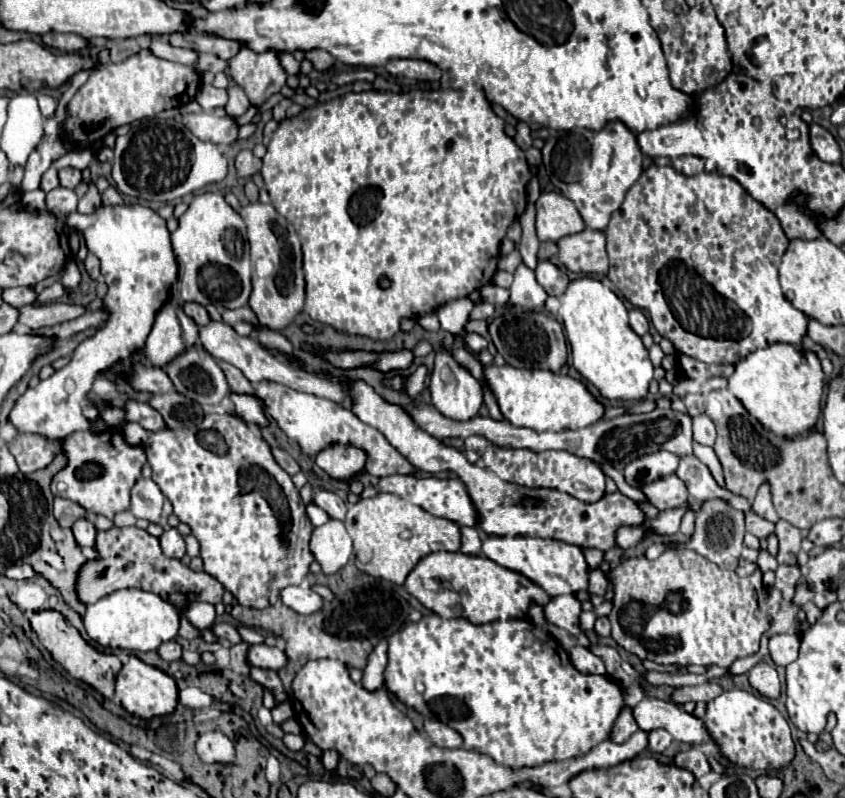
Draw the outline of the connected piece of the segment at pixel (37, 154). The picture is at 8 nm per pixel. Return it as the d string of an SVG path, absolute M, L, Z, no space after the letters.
M45 135L39 145L35 147L35 151L29 155L29 161L24 166L24 177L22 181L23 191L33 191L39 187L41 175L53 165L55 159L59 159L61 155L65 155L65 147L63 145L55 145L49 141L49 137Z

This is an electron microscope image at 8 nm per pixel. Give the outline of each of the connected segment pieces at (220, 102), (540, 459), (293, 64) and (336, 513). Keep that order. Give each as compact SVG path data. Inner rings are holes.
M203 85L199 89L199 95L195 97L203 111L211 113L215 107L225 107L227 103L227 89L217 89L213 85Z
M511 449L511 481L521 487L533 489L557 489L569 493L571 497L583 503L597 503L605 495L605 475L603 471L591 463L589 459L579 459L575 455L567 455L567 451L527 451L527 449Z
M281 55L281 67L285 69L287 75L297 75L299 73L299 61L293 55Z
M313 487L313 503L321 509L325 509L329 513L329 517L333 519L345 519L347 507L345 503L331 491L321 489L321 487Z

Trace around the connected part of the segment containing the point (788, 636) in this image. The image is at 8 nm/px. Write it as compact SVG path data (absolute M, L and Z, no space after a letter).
M783 633L769 639L769 655L775 665L785 667L793 663L797 659L797 651L799 651L799 637L793 633Z

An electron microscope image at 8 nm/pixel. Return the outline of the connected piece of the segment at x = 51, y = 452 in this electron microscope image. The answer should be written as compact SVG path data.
M23 433L9 443L9 451L13 453L19 465L19 471L27 475L27 473L33 473L33 471L39 471L51 465L51 461L57 455L53 445L61 447L61 441L49 441L41 435Z

